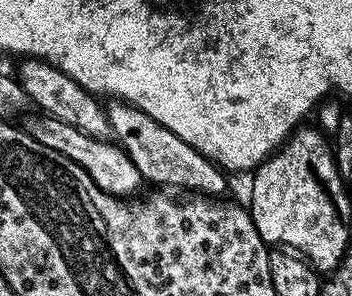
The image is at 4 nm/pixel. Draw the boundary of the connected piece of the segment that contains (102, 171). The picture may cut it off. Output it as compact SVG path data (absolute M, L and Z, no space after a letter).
M37 116L41 117L29 117L23 122L25 132L30 133L39 143L43 143L43 147L51 147L51 151L59 151L59 155L67 155L67 159L79 163L79 167L83 167L83 171L91 175L95 187L99 187L104 193L110 193L112 197L118 199L132 198L134 196L132 193L137 188L142 188L139 167L131 163L131 159L123 152L120 145L103 137L87 135L79 131L79 127L71 127L70 124L62 123L54 117Z

